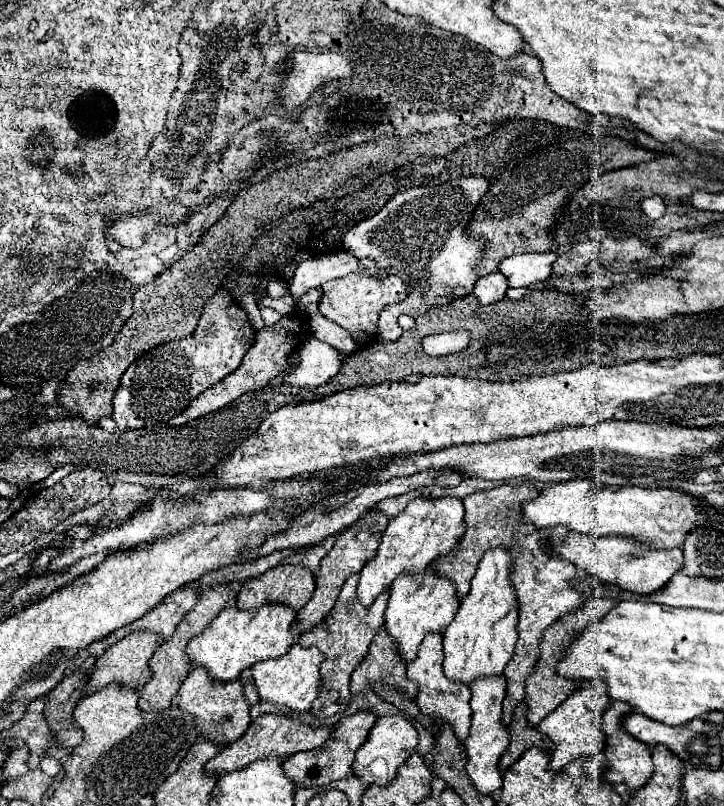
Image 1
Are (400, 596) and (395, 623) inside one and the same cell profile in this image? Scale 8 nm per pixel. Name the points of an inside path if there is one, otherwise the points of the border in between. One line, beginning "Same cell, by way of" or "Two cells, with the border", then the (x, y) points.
Same cell, by way of (394, 622)

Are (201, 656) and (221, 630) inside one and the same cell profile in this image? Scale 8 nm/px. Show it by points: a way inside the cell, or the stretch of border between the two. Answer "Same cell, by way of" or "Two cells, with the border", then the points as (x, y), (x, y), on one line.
Same cell, by way of (207, 645)

